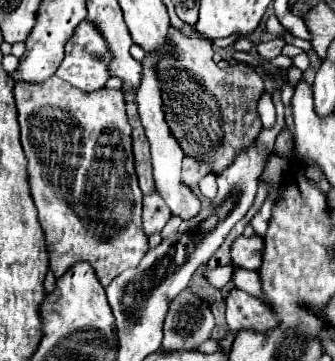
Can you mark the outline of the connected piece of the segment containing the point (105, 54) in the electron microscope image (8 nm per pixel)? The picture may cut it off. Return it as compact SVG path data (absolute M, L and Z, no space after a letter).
M84 20L66 44L66 58L56 76L84 92L100 90L110 78L110 74L106 74L108 62L110 52L106 50L106 42L102 42L102 36L94 26Z

